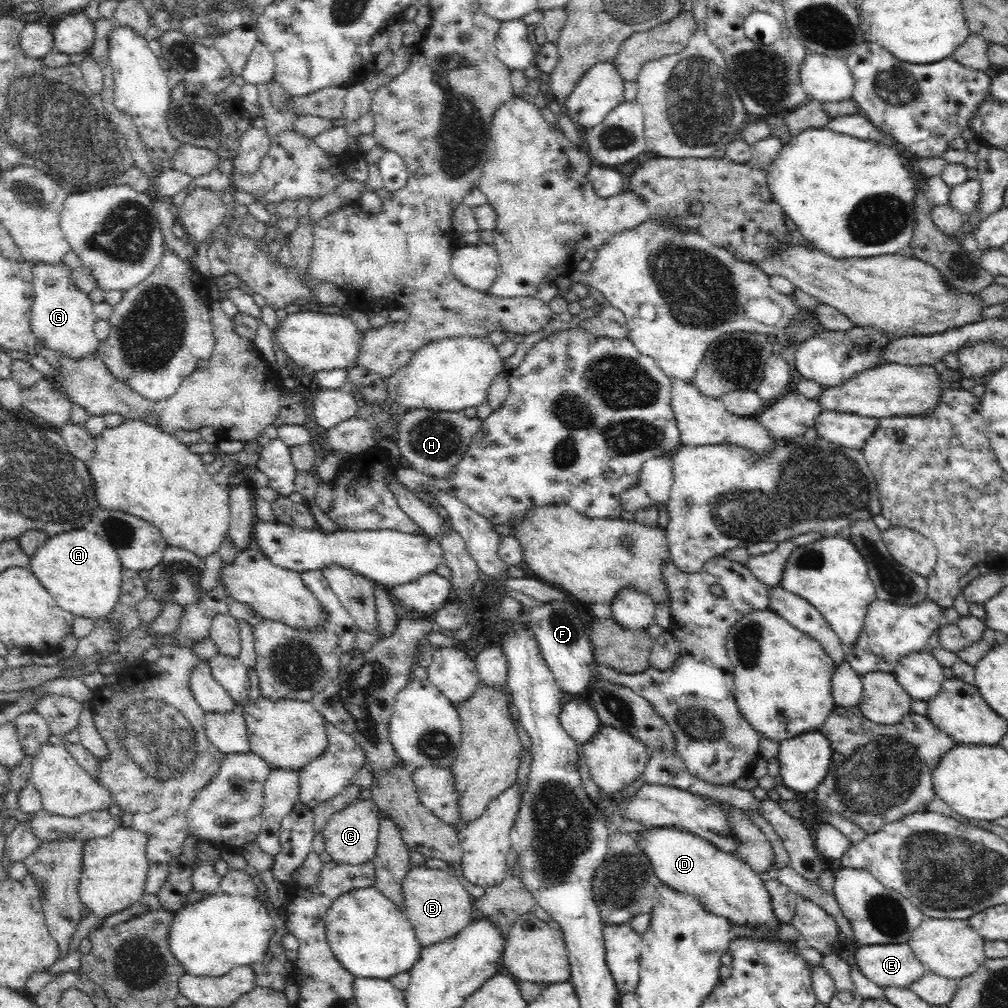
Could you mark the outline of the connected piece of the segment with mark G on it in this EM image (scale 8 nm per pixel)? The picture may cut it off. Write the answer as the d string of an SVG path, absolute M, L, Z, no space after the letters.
M34 263L33 303L31 306L31 331L36 337L35 350L47 348L54 354L67 355L69 359L91 356L99 350L101 341L96 336L94 325L97 321L93 313L95 304L90 297L71 281L67 264Z

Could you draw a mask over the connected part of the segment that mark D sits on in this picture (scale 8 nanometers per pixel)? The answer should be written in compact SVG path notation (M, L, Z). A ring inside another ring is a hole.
M645 826L633 837L640 850L647 854L654 874L661 882L682 894L696 897L709 913L724 917L731 926L778 926L779 919L774 914L764 882L738 856L726 854L694 833L676 828Z

